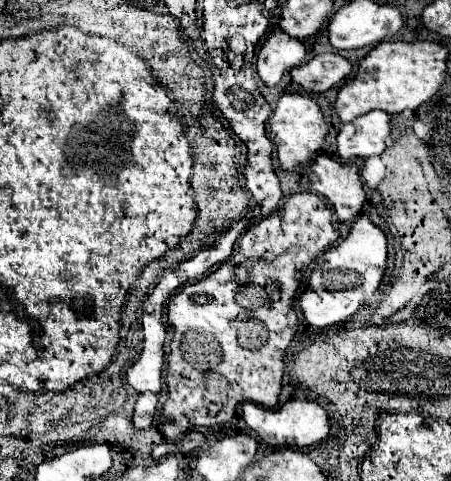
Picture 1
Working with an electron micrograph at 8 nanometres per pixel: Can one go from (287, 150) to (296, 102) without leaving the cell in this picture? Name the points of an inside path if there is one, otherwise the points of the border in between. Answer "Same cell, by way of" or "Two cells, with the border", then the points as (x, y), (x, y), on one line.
Same cell, by way of (298, 126)

